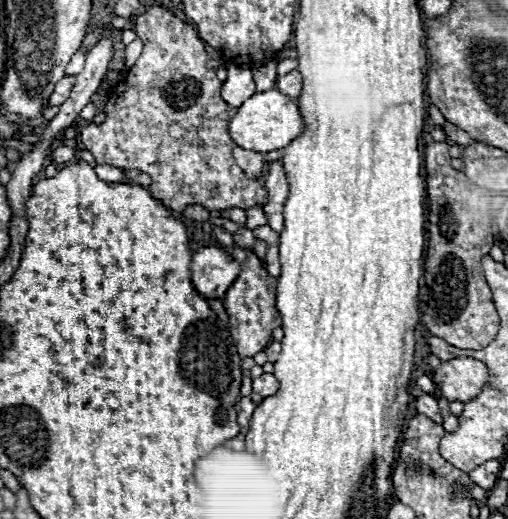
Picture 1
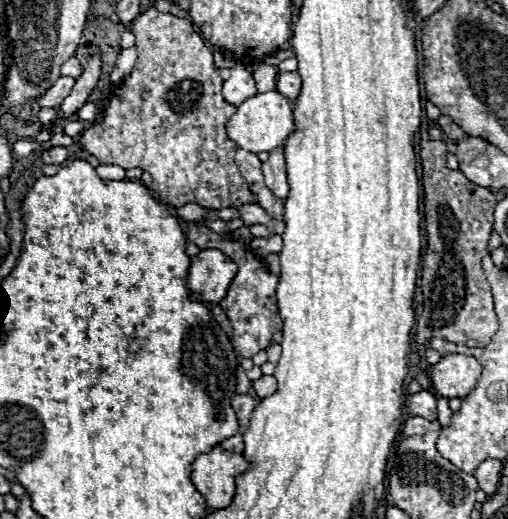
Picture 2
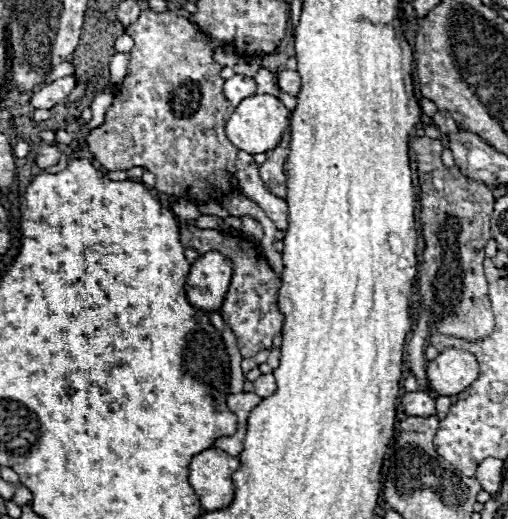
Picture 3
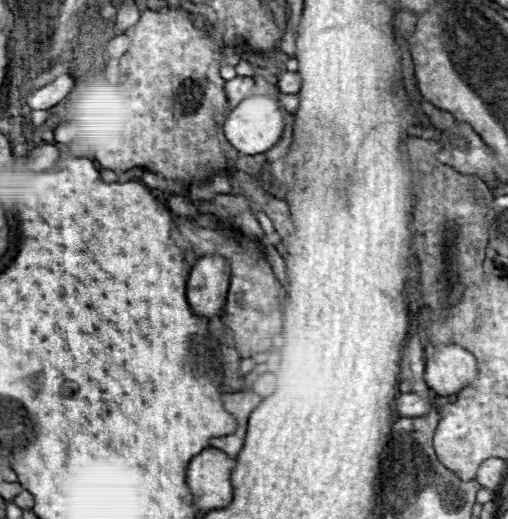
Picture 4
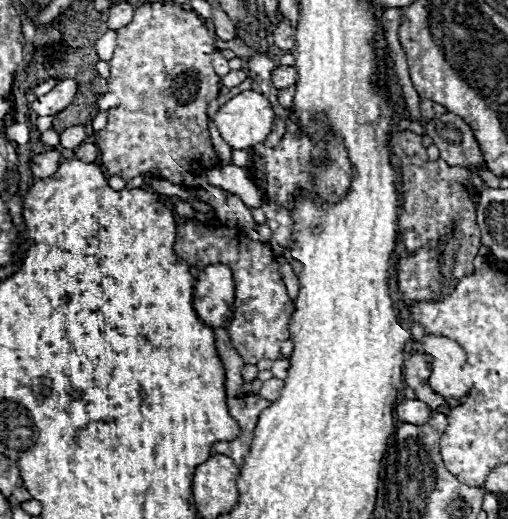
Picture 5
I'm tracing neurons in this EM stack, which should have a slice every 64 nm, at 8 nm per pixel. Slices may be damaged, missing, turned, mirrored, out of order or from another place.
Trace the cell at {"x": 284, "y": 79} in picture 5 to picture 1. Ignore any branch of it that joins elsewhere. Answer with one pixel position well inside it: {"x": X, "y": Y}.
{"x": 291, "y": 85}

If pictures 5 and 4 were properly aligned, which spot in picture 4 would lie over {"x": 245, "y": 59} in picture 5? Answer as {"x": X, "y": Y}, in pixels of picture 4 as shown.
{"x": 252, "y": 65}

